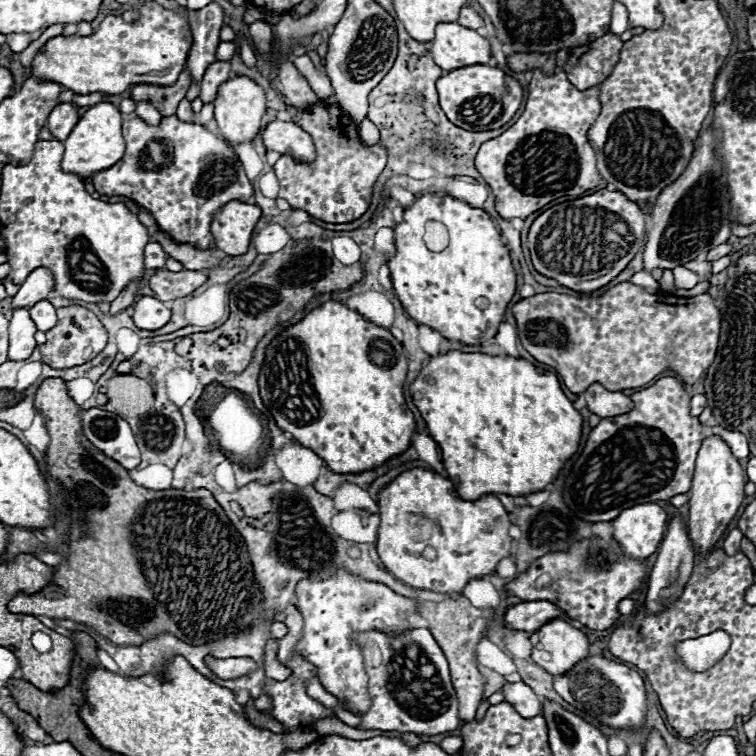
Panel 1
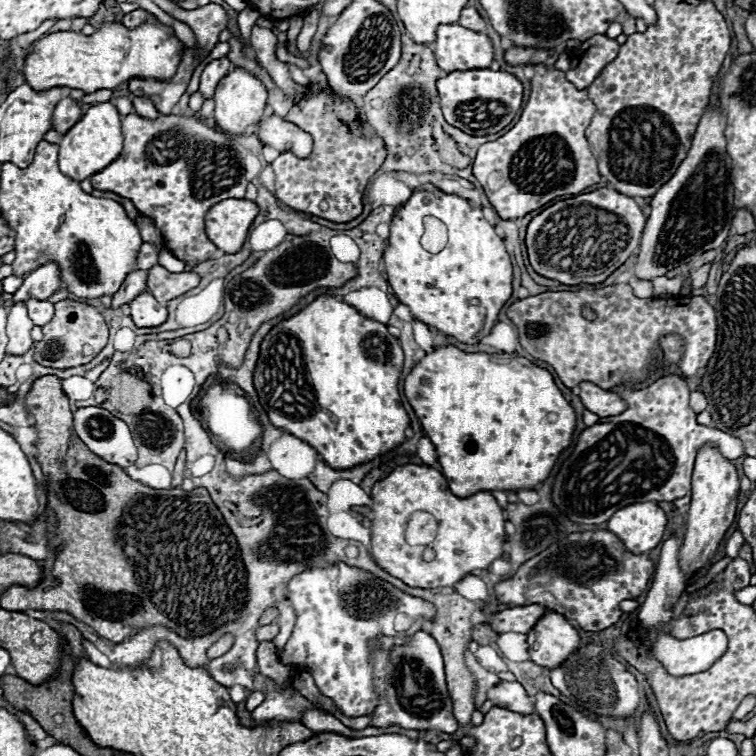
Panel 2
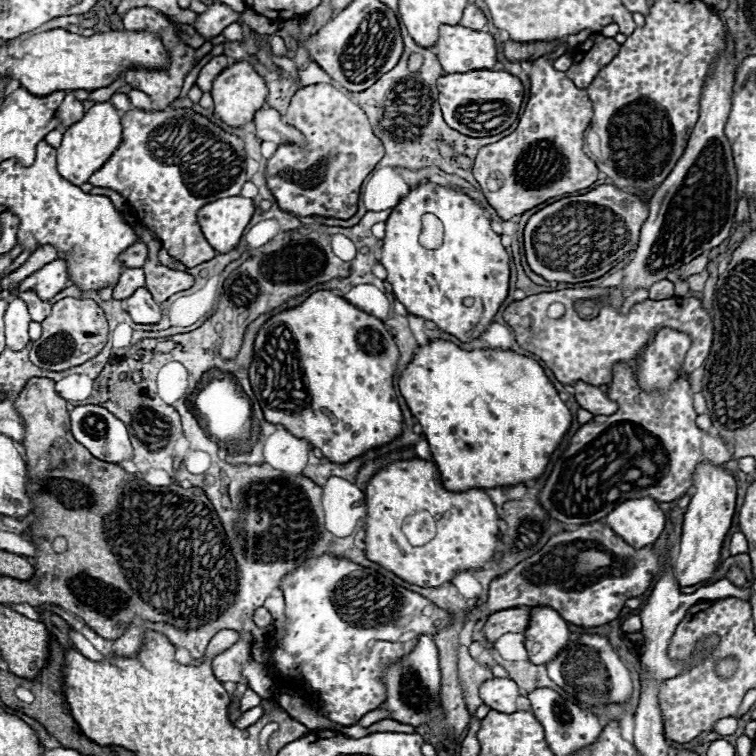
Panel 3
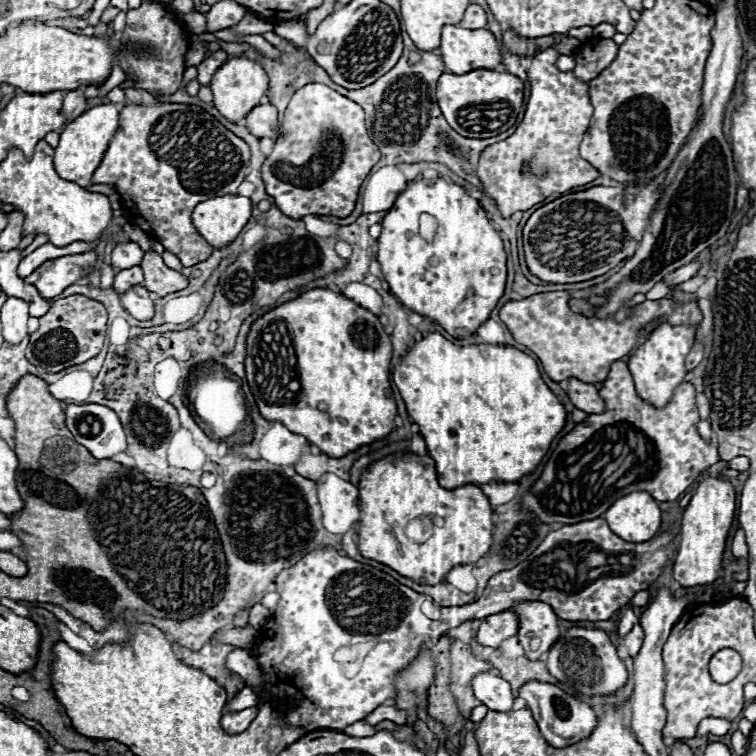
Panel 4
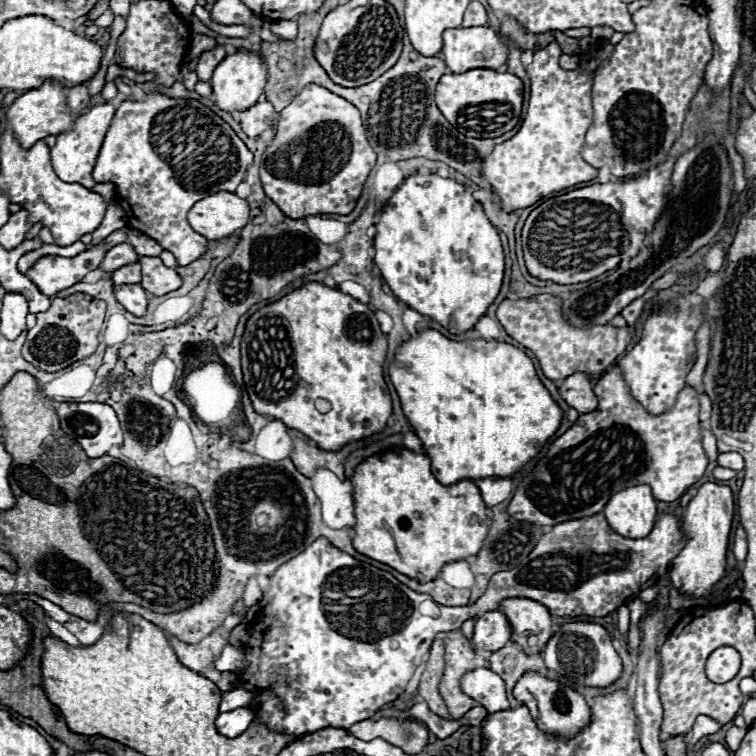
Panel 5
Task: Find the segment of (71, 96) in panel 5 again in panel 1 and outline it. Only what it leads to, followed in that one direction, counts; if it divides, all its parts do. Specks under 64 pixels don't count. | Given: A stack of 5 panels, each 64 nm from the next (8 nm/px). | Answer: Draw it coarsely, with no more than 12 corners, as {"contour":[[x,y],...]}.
{"contour":[[72,104],[56,106],[48,116],[54,140],[64,142],[78,122]]}

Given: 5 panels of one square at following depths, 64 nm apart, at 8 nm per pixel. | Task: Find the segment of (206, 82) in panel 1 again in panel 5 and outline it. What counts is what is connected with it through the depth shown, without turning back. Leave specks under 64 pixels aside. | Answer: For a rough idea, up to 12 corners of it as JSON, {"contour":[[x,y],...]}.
{"contour":[[224,46],[206,50],[196,66],[200,82],[212,78],[214,68],[226,58]]}

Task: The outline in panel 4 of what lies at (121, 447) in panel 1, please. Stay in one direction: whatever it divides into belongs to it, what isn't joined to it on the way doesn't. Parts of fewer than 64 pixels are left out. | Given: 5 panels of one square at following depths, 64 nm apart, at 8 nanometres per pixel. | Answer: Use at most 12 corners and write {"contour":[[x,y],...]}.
{"contour":[[68,404],[64,414],[76,442],[94,458],[126,452],[114,410]]}

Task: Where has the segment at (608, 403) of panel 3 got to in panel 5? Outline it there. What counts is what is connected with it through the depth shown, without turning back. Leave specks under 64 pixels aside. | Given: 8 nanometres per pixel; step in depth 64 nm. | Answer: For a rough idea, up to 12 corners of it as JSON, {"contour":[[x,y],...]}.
{"contour":[[586,374],[568,376],[558,390],[580,414],[598,408]]}

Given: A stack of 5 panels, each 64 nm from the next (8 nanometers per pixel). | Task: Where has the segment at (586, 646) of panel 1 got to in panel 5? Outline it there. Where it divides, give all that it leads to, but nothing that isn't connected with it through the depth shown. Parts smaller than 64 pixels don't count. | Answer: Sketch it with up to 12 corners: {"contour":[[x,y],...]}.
{"contour":[[508,598],[500,610],[526,654],[540,654],[552,638],[546,606]]}

